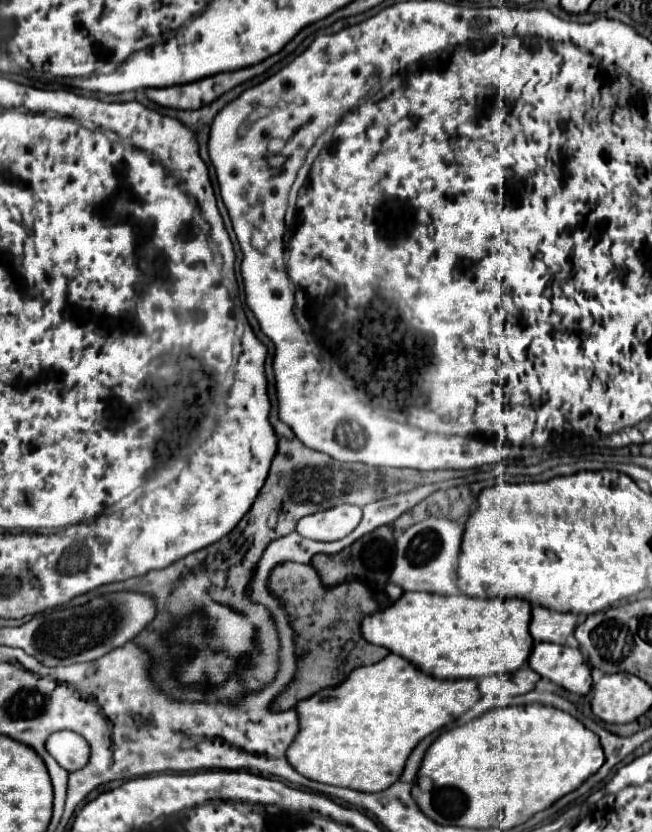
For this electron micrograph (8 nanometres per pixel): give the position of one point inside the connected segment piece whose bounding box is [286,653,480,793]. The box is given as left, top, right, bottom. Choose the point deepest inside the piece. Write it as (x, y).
(358, 735)

